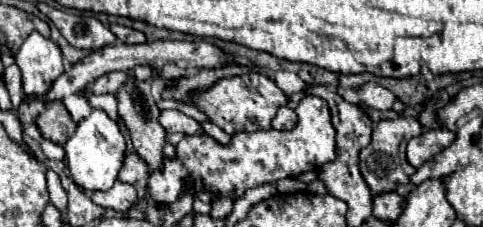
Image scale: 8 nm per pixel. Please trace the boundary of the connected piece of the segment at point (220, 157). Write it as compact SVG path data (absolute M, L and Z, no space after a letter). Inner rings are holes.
M304 95L304 99L296 107L298 113L298 125L292 131L254 131L254 133L240 133L234 135L230 145L220 145L210 135L188 135L184 137L178 147L176 155L178 159L170 161L166 159L164 171L156 171L148 177L148 191L152 199L156 199L158 205L168 205L176 201L180 195L186 193L184 179L186 175L196 181L204 179L208 183L208 191L198 193L202 201L212 201L212 193L216 191L216 197L222 195L234 195L240 197L248 187L264 185L264 183L276 183L286 177L294 177L304 171L312 171L316 165L316 171L324 165L336 159L336 129L330 121L330 107L324 99L316 95Z

